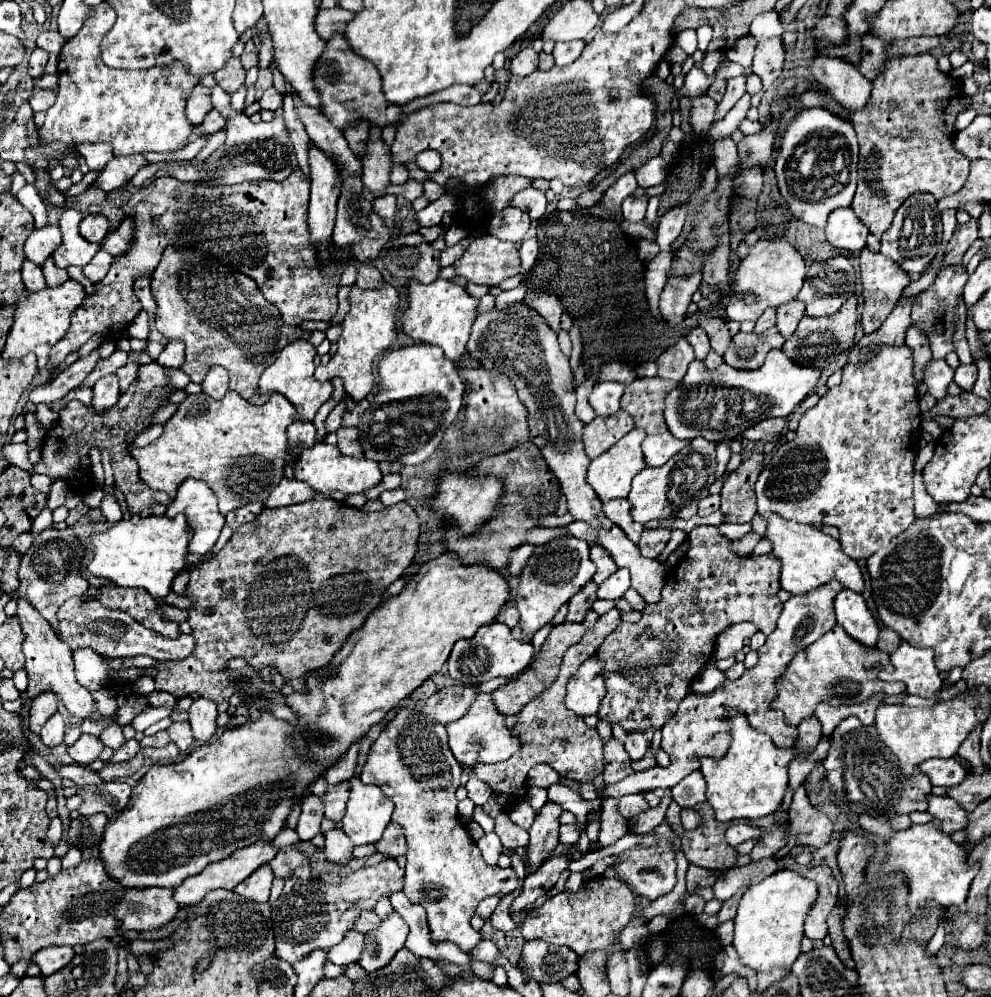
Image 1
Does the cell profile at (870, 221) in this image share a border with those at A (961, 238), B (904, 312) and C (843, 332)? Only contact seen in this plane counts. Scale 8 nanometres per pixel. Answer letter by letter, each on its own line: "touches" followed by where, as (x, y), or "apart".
A: apart
B: apart
C: apart

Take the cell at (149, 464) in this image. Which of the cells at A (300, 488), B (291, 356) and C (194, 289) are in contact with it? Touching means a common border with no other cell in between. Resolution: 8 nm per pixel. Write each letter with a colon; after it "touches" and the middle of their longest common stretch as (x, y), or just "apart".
A: touches (272, 491)
B: touches (288, 401)
C: touches (239, 393)

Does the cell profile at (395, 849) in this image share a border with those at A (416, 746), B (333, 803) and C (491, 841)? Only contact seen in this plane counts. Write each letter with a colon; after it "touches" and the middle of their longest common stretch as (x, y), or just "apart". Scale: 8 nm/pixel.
A: touches (403, 834)
B: apart
C: apart

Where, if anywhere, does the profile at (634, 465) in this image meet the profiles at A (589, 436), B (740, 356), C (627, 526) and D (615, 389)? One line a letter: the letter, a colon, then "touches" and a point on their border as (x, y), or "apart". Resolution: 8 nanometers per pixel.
A: touches (613, 443)
B: apart
C: touches (614, 498)
D: apart

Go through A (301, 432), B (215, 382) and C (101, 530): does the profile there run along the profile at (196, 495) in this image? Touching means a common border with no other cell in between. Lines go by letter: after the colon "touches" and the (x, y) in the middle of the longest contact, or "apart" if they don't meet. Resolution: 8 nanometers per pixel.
A: apart
B: apart
C: touches (187, 527)

